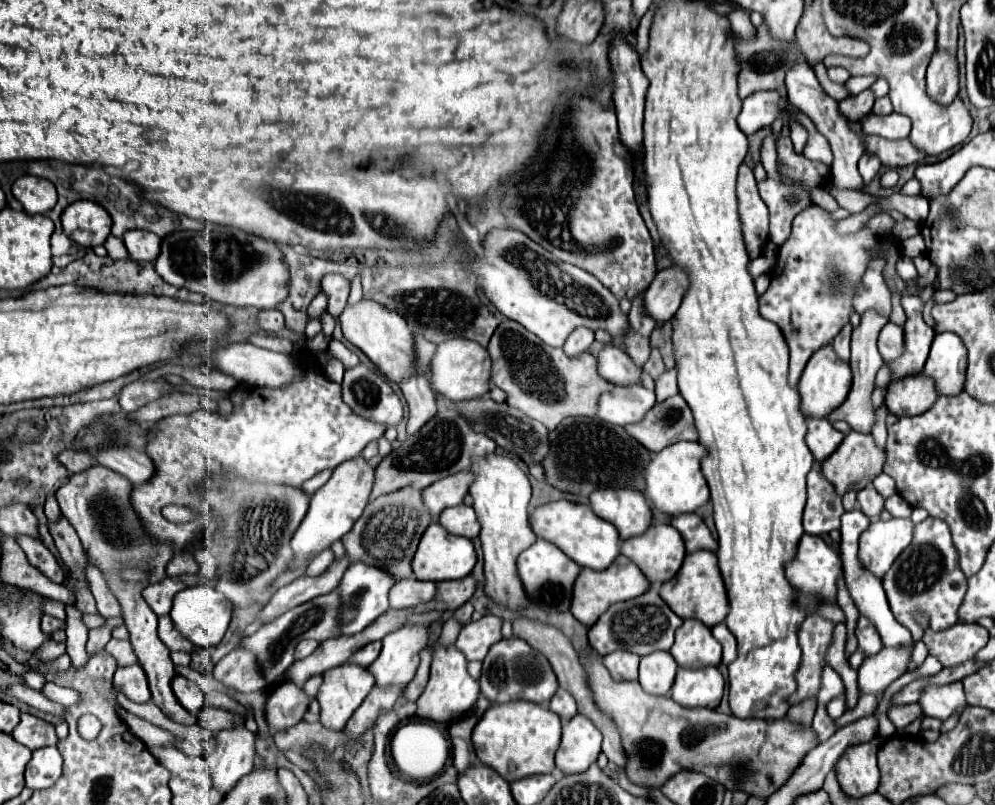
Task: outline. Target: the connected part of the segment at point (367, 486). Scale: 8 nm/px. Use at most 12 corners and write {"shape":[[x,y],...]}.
{"shape":[[335,467],[313,493],[291,539],[305,565],[351,531],[369,501],[375,467]]}

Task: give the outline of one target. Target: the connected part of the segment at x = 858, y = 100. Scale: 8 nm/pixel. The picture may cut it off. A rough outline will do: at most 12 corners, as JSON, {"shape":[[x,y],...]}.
{"shape":[[871,89],[839,105],[849,121],[859,121],[875,103]]}

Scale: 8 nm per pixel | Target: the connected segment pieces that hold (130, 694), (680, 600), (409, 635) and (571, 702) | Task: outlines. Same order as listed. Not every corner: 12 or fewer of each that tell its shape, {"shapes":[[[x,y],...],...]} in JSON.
{"shapes":[[[141,665],[119,667],[113,685],[133,703],[149,703]],[[685,555],[659,595],[681,619],[725,621],[729,601],[717,555]],[[429,627],[383,637],[369,671],[377,685],[405,687],[429,641]],[[563,689],[553,695],[549,709],[563,723],[577,715],[575,699]]]}

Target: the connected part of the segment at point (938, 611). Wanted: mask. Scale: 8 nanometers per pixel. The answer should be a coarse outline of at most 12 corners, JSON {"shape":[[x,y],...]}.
{"shape":[[927,517],[883,577],[913,641],[959,621],[967,591],[949,527]]}

